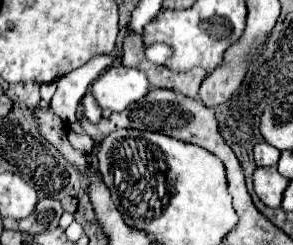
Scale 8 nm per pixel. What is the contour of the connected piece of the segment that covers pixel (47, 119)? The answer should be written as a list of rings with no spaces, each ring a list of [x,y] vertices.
[[[39,108],[35,114],[39,118],[39,132],[41,132],[41,136],[47,142],[51,142],[69,162],[77,164],[81,170],[87,172],[87,162],[85,162],[87,154],[73,150],[73,146],[67,140],[67,128],[65,128],[63,120],[57,114],[53,114],[51,108]]]

